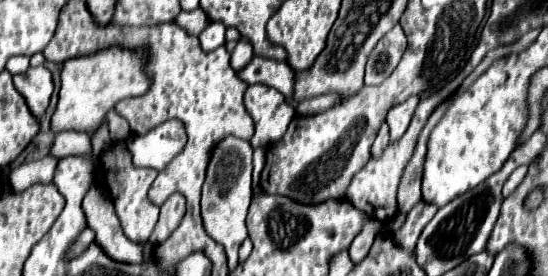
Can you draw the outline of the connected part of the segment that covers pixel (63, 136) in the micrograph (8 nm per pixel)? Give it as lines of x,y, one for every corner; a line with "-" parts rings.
66,131
58,133
50,155
52,157
64,157
64,155
78,155
78,153
90,153
90,135
88,133
78,133
78,131

